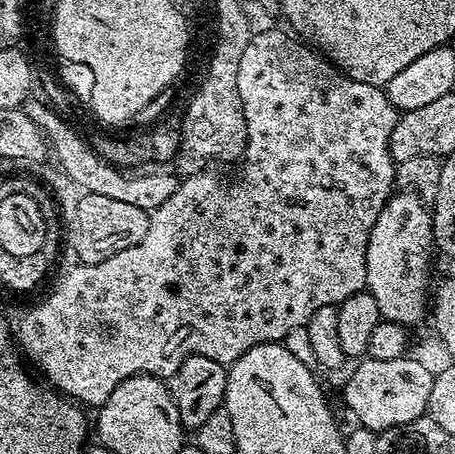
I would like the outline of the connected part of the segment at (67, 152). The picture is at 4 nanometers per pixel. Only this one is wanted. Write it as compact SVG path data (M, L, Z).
M28 100L25 112L47 136L50 152L59 160L59 165L67 172L68 179L73 184L80 185L83 193L106 195L109 199L117 199L121 203L130 203L133 207L150 211L161 207L161 203L165 203L165 199L169 199L169 195L177 191L180 178L170 168L155 167L150 171L128 171L117 165L111 165L100 153L92 149L90 140L86 136L83 138L69 122L62 121L50 104L39 101Z

